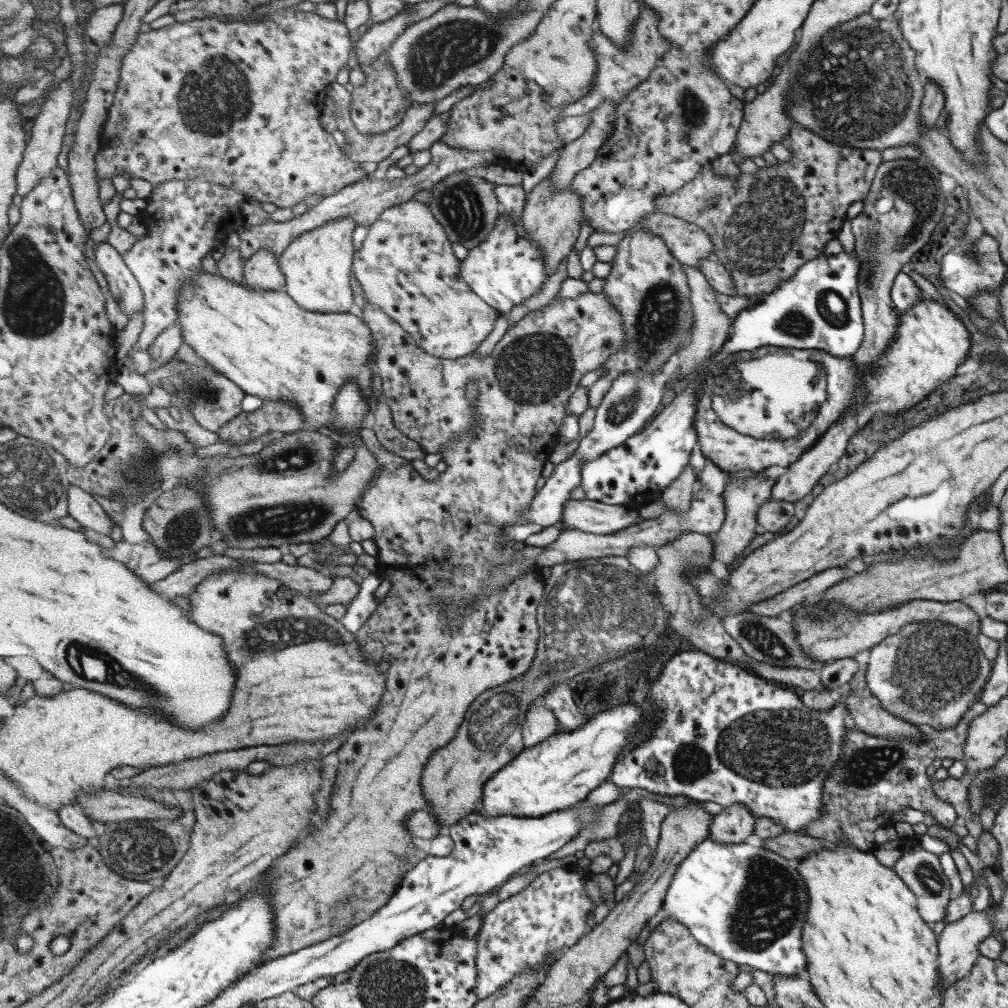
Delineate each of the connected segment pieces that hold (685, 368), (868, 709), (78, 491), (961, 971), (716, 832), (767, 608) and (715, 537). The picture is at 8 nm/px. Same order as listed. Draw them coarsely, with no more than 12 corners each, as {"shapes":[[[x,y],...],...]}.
{"shapes":[[[681,265],[693,321],[677,352],[689,376],[719,350],[731,319],[696,268]],[[849,694],[850,725],[883,738],[920,739],[913,725],[889,714],[873,695]],[[66,485],[69,515],[108,536],[114,522],[90,492]],[[971,911],[936,938],[943,990],[967,976],[980,940],[995,938],[991,912]],[[741,803],[712,816],[707,837],[745,843],[756,818]],[[843,567],[816,572],[747,611],[775,616],[809,600],[843,578]],[[724,473],[725,518],[709,535],[720,571],[758,531],[774,479]]]}

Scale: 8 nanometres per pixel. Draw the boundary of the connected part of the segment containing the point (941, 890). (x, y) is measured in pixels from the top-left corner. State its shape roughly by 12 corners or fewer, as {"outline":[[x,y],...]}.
{"outline":[[915,836],[901,840],[892,870],[915,896],[919,916],[943,922],[955,897],[938,855]]}

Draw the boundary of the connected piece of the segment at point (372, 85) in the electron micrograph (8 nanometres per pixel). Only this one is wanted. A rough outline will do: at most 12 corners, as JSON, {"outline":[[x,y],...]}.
{"outline":[[389,53],[361,63],[352,92],[359,133],[387,133],[411,107]]}

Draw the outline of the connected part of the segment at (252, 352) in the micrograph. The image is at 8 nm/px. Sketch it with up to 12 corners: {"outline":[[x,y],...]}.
{"outline":[[199,273],[184,343],[264,402],[331,426],[379,347],[355,314]]}

